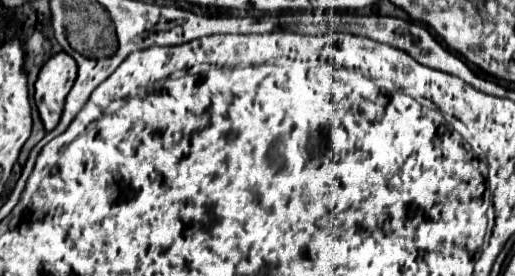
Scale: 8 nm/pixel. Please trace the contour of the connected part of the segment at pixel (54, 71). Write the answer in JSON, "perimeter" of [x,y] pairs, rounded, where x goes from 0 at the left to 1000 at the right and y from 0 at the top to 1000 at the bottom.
{"perimeter":[[[117,188],[101,203],[74,268],[66,370],[89,478],[97,478],[117,435],[124,355],[148,290],[148,254],[148,217],[140,217],[128,188]]]}

